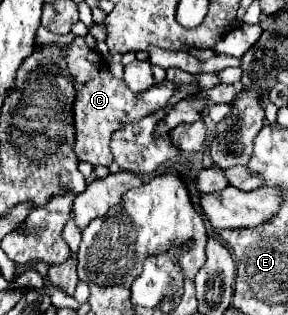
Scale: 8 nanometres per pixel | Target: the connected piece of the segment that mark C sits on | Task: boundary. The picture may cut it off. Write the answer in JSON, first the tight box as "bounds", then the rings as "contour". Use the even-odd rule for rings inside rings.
{"bounds":[63,38,175,166],"contour":[[[75,38],[69,46],[63,46],[63,56],[67,60],[67,70],[75,82],[75,102],[73,102],[73,120],[75,120],[75,142],[73,150],[79,160],[85,160],[93,166],[103,164],[109,166],[113,162],[113,154],[109,150],[111,134],[129,122],[137,122],[139,118],[159,110],[171,94],[175,92],[175,84],[163,80],[155,84],[151,90],[143,94],[131,94],[125,82],[115,78],[109,68],[103,64],[105,58],[91,50],[83,38]]]}

